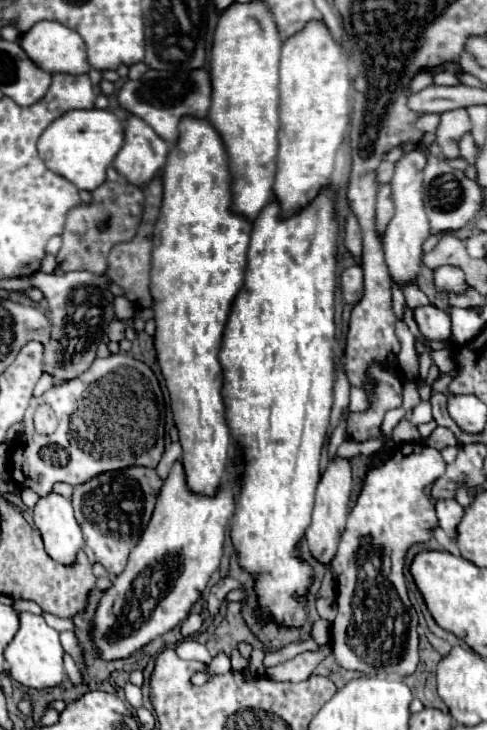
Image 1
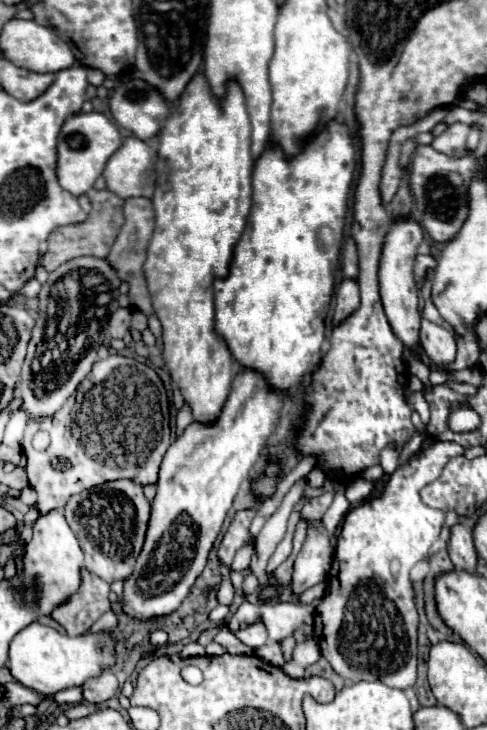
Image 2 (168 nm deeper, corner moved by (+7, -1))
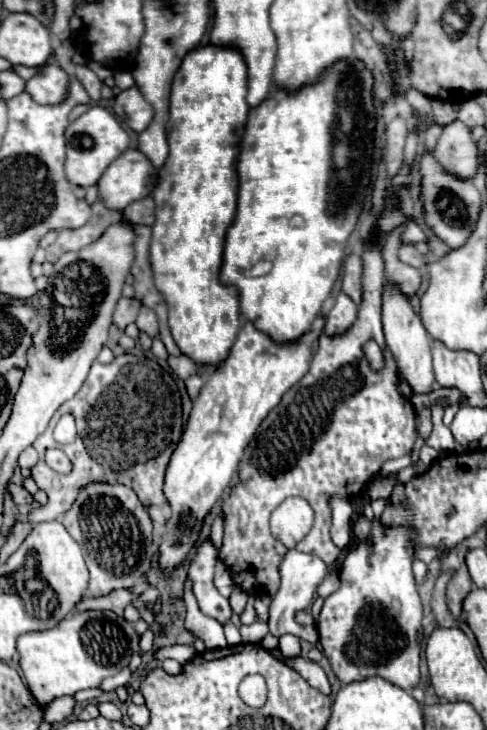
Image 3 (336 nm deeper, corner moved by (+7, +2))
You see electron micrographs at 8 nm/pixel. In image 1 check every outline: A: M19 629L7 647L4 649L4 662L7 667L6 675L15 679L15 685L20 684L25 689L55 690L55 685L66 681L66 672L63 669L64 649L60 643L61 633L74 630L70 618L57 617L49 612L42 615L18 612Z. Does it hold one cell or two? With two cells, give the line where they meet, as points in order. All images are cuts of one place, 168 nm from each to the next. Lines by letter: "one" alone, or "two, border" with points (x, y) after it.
A: two, border (42, 615), (42, 618), (60, 633)

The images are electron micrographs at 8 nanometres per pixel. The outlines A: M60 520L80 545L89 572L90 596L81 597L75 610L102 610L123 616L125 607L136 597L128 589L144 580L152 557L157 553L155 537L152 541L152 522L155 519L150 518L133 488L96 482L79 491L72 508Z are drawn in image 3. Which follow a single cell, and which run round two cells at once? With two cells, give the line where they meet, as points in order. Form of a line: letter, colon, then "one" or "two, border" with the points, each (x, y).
A: two, border (127, 590), (125, 588), (113, 588), (103, 595), (90, 596)

